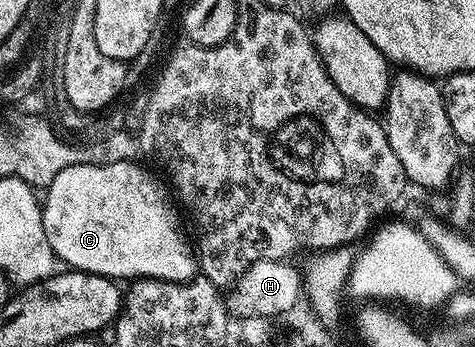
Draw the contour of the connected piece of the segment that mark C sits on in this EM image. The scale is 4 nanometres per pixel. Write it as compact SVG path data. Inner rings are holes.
M138 162L68 166L53 176L45 192L44 234L55 257L66 263L63 265L111 278L147 276L150 282L195 279L196 256L191 241L189 244L178 229L175 201Z

